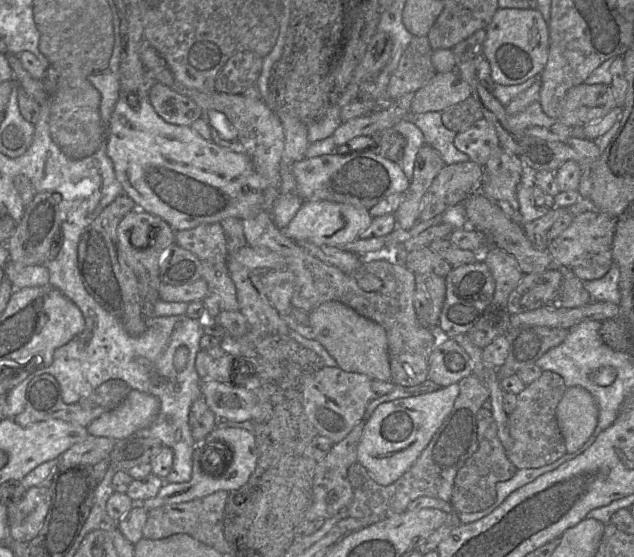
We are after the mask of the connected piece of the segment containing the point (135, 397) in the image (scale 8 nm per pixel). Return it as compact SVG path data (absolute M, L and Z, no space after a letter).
M131 390L114 410L102 414L87 427L90 436L125 440L150 426L159 413L159 400L150 394Z

